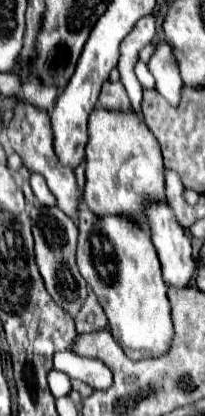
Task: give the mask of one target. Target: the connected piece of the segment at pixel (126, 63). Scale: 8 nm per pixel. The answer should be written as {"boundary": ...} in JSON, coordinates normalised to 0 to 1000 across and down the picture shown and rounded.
{"boundary":[[[702,38],[693,48],[673,48],[673,58],[644,67],[644,77],[634,77],[634,82],[595,96],[595,106],[585,106],[585,144],[576,144],[585,197],[605,202],[605,212],[615,212],[615,221],[624,221],[624,236],[634,236],[634,245],[644,245],[644,260],[673,269],[673,279],[683,279],[683,284],[693,284],[693,274],[683,274],[693,207],[683,207],[683,197],[673,197],[663,178],[654,178],[654,159],[663,159],[663,149],[673,149],[673,125],[683,125],[712,106],[732,106],[732,96],[751,91],[751,77],[761,77],[761,63],[751,63],[751,38]]]}

